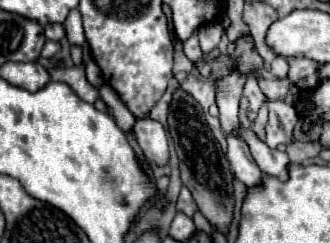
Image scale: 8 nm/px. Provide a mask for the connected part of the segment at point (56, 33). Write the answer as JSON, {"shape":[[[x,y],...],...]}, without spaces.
{"shape":[[[49,24],[44,29],[47,40],[59,41],[65,36],[65,29],[62,24]]]}

